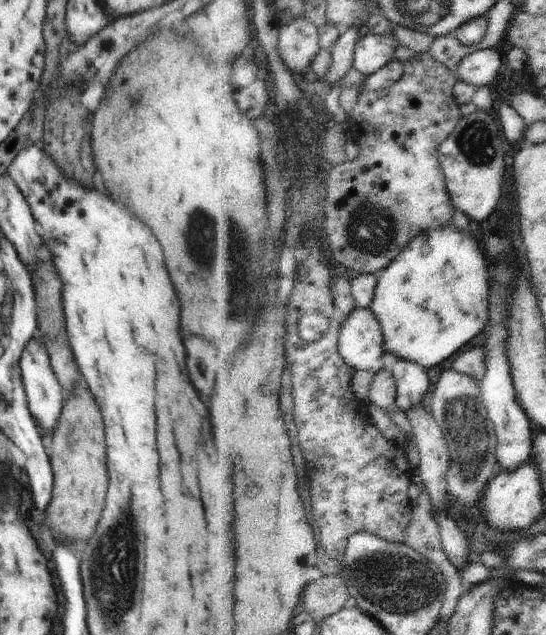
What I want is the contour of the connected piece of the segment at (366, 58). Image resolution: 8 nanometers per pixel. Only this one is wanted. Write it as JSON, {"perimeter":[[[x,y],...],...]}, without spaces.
{"perimeter":[[[393,31],[384,35],[366,34],[358,41],[354,67],[367,77],[372,76],[394,60],[394,54],[400,45],[400,39]]]}

